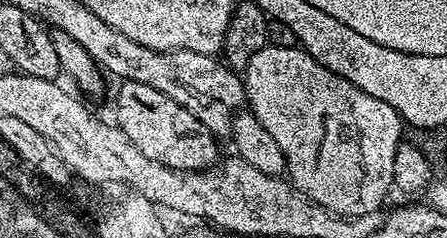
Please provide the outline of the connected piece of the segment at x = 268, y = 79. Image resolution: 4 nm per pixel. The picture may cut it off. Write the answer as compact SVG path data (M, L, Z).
M269 44L262 47L250 56L242 77L247 109L262 120L262 128L278 140L287 177L296 189L307 198L313 198L318 205L334 208L342 218L357 218L381 209L379 206L388 190L393 189L394 158L402 143L402 119L398 111L390 108L390 104L382 104L382 100L374 100L374 96L362 92L362 88L350 84L350 80L342 80L342 76L330 72L330 68L322 68L322 64L299 45L282 48Z

